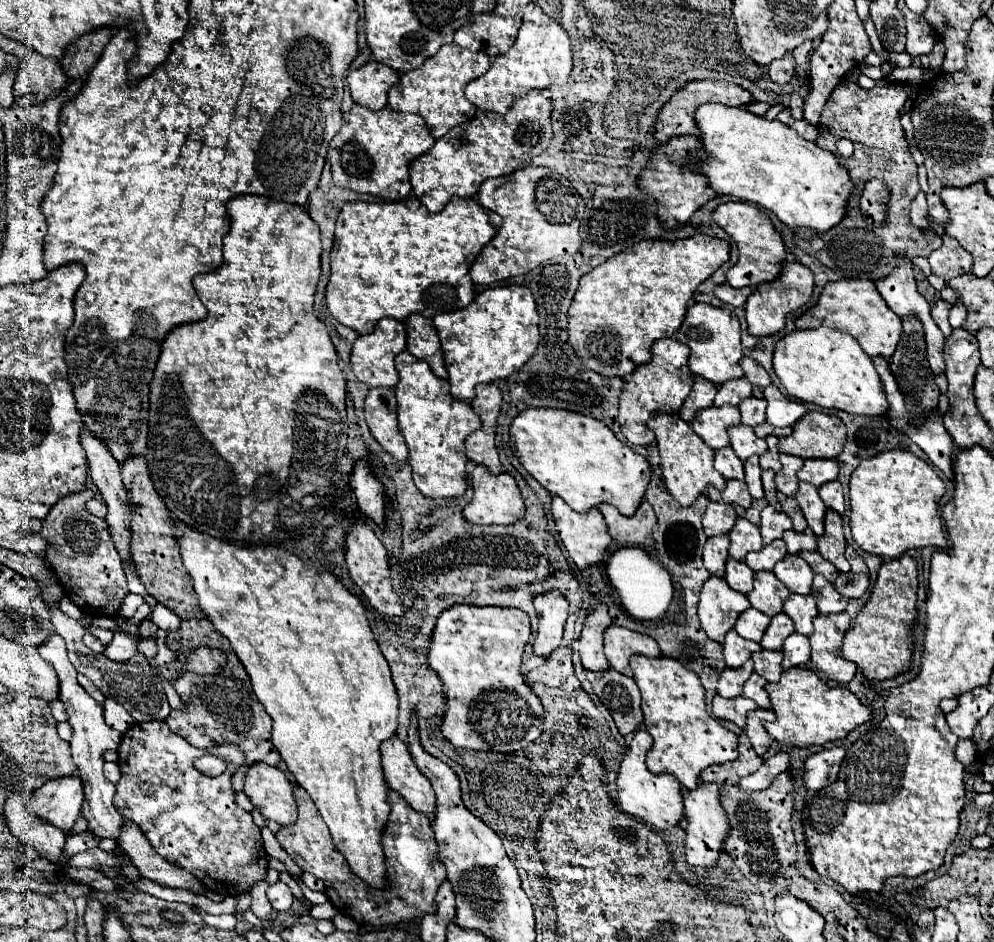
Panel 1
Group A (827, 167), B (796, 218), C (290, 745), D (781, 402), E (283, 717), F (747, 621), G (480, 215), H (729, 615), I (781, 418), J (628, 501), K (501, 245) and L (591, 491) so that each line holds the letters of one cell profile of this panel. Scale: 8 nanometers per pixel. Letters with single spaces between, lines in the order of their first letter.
A B
C E
D I
F
G
H
J L
K

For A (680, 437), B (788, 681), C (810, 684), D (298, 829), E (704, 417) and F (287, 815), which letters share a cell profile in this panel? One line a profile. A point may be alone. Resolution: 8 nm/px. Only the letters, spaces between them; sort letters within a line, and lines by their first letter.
A
B C
D
E
F

